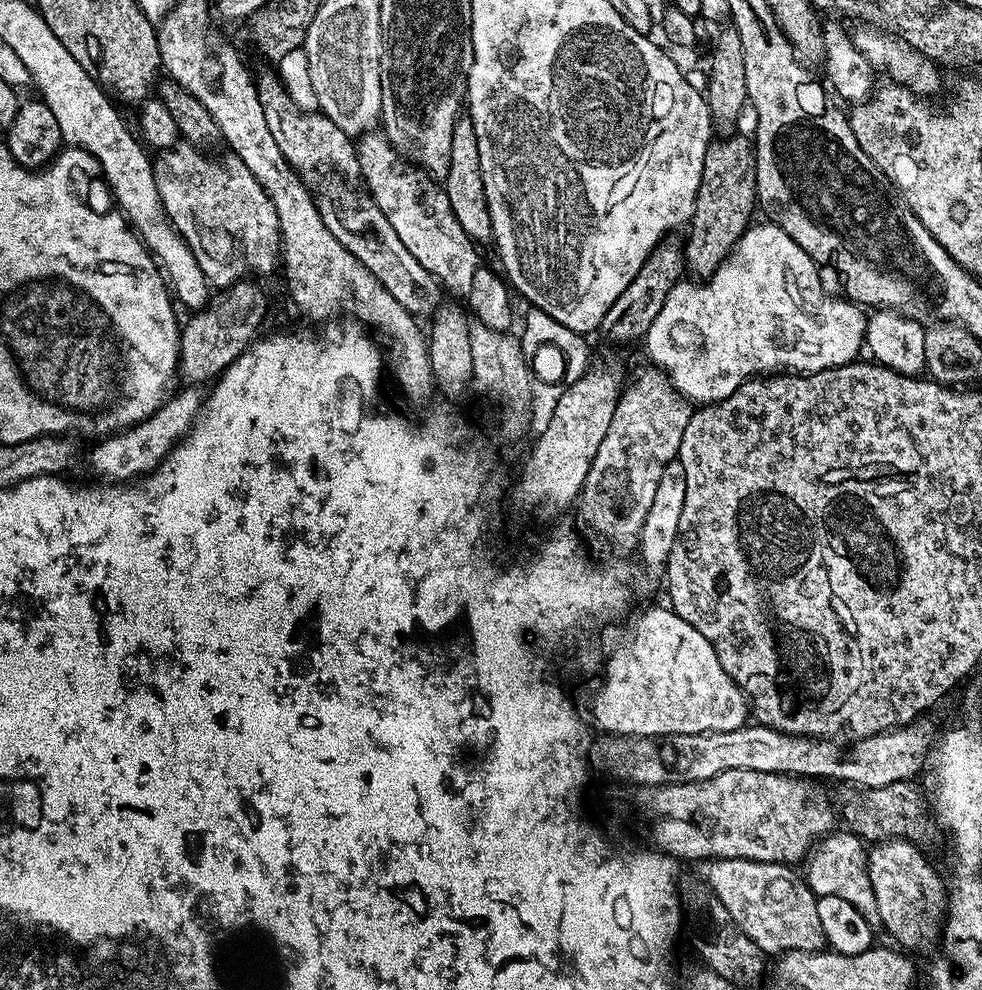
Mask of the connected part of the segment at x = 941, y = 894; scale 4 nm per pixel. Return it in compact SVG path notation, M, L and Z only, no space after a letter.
M882 840L875 847L868 852L868 877L880 915L879 927L886 928L904 950L935 945L942 932L942 913L946 908L945 881L920 853L921 845L913 844L911 840Z

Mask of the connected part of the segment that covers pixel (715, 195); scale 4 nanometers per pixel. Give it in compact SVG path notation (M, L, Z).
M728 136L725 140L719 140L709 144L706 150L702 182L698 186L690 227L687 229L688 242L682 248L685 269L700 280L711 277L723 260L728 259L728 253L749 227L748 218L752 210L754 212L758 206L753 141L744 136Z

